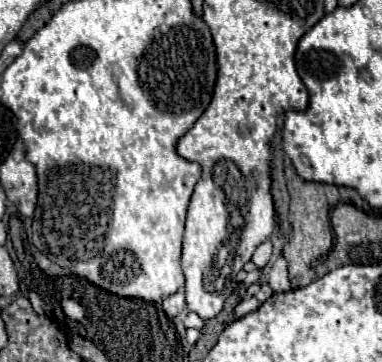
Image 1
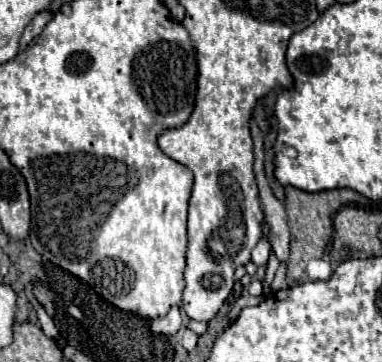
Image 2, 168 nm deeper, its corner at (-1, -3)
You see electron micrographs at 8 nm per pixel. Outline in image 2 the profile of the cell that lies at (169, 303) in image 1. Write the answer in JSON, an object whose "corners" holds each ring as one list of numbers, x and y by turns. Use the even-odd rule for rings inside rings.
{"corners":[[177,306,172,307,168,314,151,322,149,328,155,335,166,337,174,336,182,326,180,310]]}

